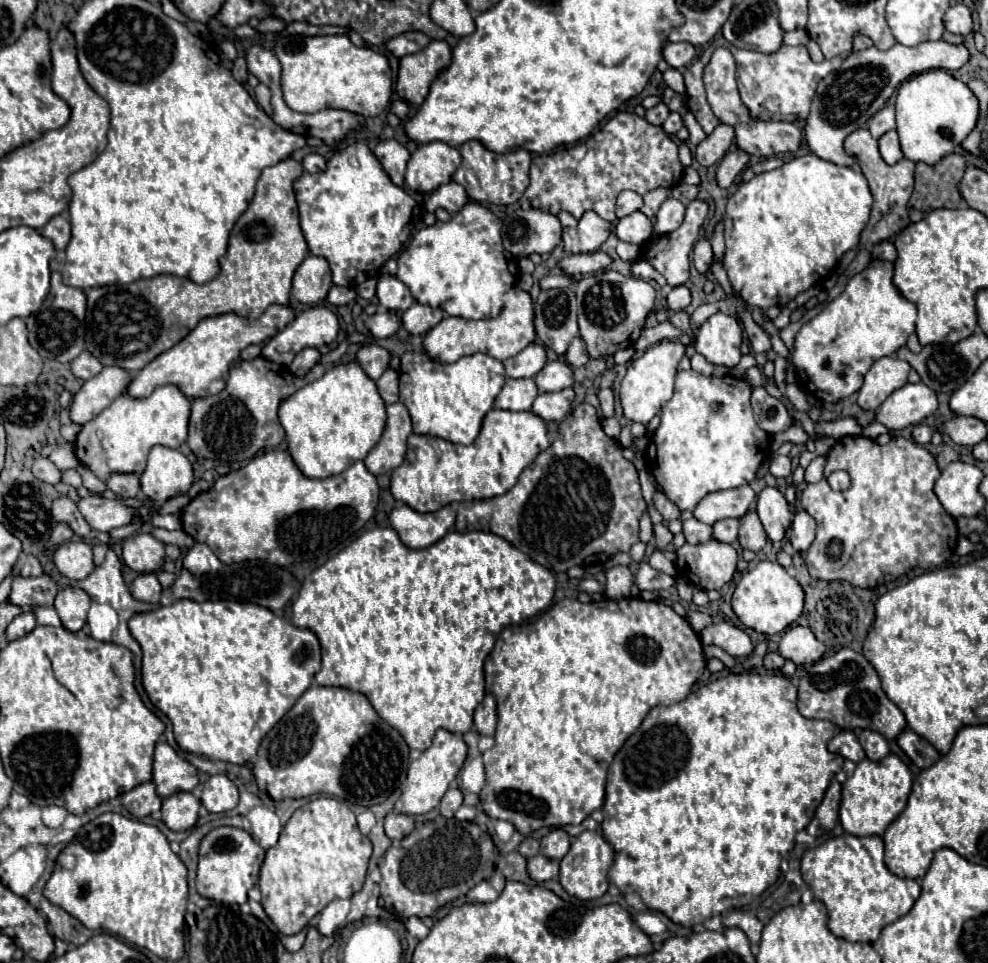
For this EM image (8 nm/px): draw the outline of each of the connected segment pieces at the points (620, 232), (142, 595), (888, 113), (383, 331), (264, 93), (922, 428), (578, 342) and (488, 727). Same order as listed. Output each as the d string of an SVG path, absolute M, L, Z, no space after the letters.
M634 211L632 215L626 215L626 217L618 219L616 235L618 235L620 241L642 245L652 235L652 223L650 223L650 219L644 213Z
M148 573L148 575L140 575L134 579L130 593L134 599L138 601L146 601L146 603L158 603L162 587L156 579L156 573Z
M886 105L876 115L872 115L870 121L868 121L868 131L872 133L874 139L878 139L880 135L884 135L886 131L890 131L894 127L896 127L896 123L894 123L894 105Z
M378 311L366 319L366 327L376 339L380 339L394 335L400 327L400 321L394 311Z
M258 85L256 87L256 101L258 101L258 105L268 113L268 115L272 115L272 109L270 109L270 89L266 87L266 85Z
M916 425L914 429L912 429L912 439L918 443L918 445L926 445L926 443L930 443L930 439L932 439L932 427L928 427L928 425Z
M576 337L570 343L570 347L566 351L566 361L572 367L582 367L582 365L588 363L588 353L586 353L586 345L584 345L584 339L582 337Z
M486 693L484 701L478 705L478 709L476 709L476 713L474 713L474 729L476 729L480 735L494 735L496 721L498 721L496 699L494 699L492 693Z

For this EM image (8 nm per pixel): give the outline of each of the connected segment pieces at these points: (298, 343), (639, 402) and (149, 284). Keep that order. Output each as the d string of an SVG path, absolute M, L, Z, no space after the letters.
M324 305L302 311L284 331L272 337L264 347L262 355L274 363L290 365L294 355L306 347L330 345L340 331L338 317Z
M660 341L644 351L642 357L634 359L634 363L628 367L622 383L620 383L620 403L624 409L624 417L628 421L648 423L654 415L660 413L660 409L668 403L674 389L674 377L676 377L676 365L684 357L684 345Z
M292 157L280 161L278 165L266 167L256 183L256 195L248 209L242 213L240 221L236 221L230 233L228 253L220 261L220 275L214 277L210 283L194 283L188 277L178 275L158 275L150 279L140 279L130 285L106 285L86 289L88 297L88 311L86 311L86 349L102 361L102 365L118 365L132 373L144 369L152 359L160 353L174 347L182 341L198 321L222 313L236 313L248 319L256 319L264 313L264 309L272 303L286 305L290 299L292 289L292 275L296 267L308 255L308 245L304 241L304 233L300 229L298 209L296 209L296 195L294 195L294 181L304 173L302 163L294 161Z

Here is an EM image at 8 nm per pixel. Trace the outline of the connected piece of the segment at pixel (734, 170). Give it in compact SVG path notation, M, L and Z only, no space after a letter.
M734 149L734 151L726 153L726 157L720 161L718 171L716 171L718 185L728 189L734 183L736 175L740 175L742 169L748 165L748 161L750 161L750 155L746 151L742 151L742 149Z

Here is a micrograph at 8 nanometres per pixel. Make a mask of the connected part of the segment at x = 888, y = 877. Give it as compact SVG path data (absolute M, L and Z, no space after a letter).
M844 833L840 837L832 837L826 843L808 849L802 857L802 879L812 889L814 897L820 899L828 909L828 927L834 929L836 937L842 937L846 941L858 941L858 943L874 943L880 935L880 931L906 915L921 893L921 886L912 879L906 879L894 875L884 865L884 841L878 835L870 837L856 837L850 833Z

